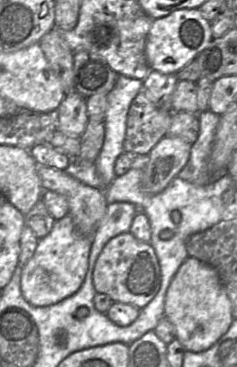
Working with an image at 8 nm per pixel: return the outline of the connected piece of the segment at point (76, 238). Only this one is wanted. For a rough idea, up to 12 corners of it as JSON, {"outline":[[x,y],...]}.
{"outline":[[69,215],[55,220],[22,267],[35,307],[75,294],[92,235]]}

